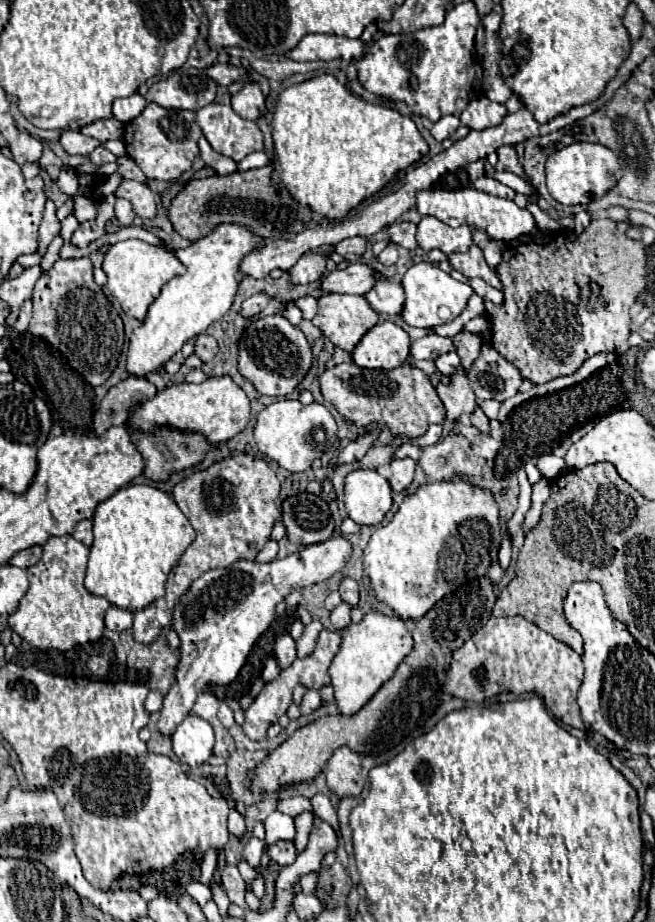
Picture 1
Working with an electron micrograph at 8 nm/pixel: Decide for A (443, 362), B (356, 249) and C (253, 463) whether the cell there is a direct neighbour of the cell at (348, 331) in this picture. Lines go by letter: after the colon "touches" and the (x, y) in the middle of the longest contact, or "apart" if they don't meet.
A: apart
B: apart
C: apart

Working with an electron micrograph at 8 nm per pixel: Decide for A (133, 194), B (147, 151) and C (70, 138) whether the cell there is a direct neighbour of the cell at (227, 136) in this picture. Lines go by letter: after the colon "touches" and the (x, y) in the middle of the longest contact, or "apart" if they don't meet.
A: apart
B: touches (197, 124)
C: apart

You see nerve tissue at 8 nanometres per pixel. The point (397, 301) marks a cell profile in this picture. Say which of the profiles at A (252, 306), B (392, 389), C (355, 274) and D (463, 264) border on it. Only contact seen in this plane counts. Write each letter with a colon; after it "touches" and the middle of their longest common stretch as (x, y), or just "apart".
A: apart
B: apart
C: touches (373, 286)
D: apart

